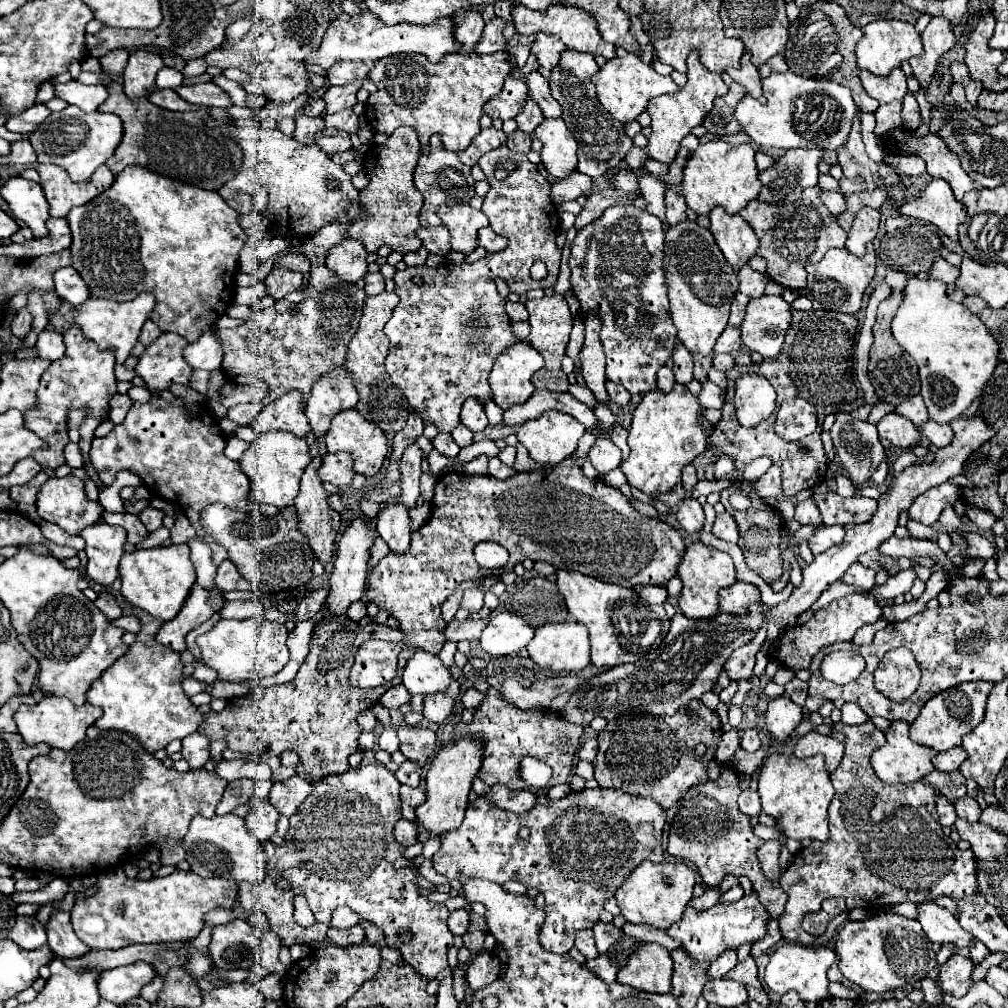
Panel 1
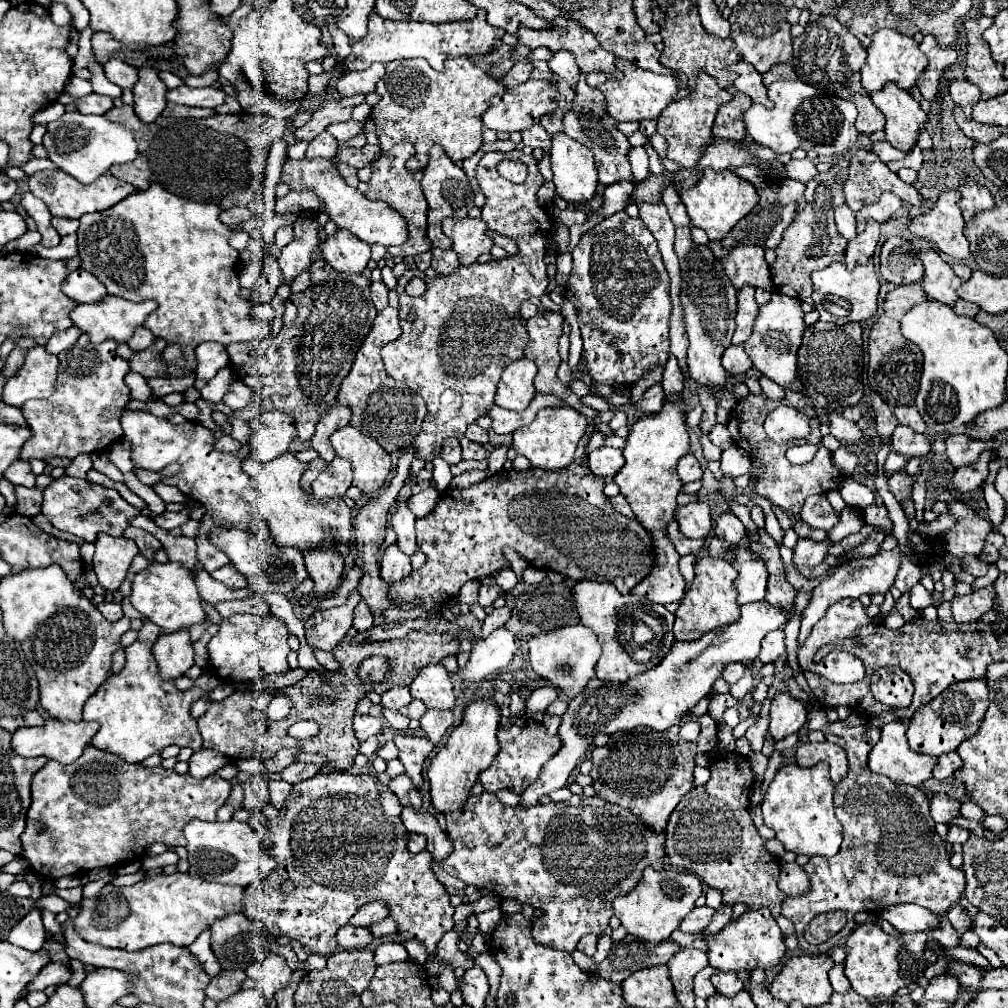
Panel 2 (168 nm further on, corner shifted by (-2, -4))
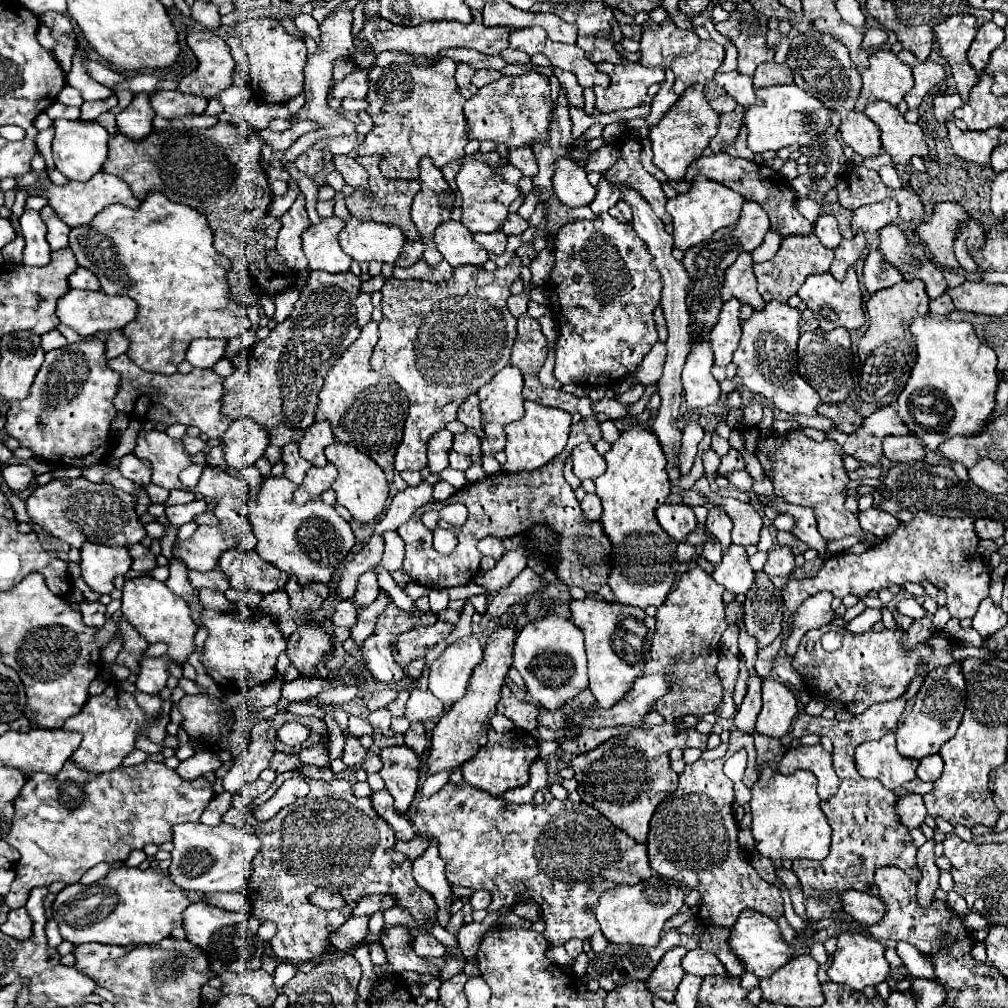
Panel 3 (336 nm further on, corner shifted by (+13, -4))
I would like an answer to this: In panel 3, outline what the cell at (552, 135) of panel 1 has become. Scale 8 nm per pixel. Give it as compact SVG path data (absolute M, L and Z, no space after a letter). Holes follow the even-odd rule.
M557 160L557 174L553 176L553 190L561 204L569 208L589 206L597 190L589 184L587 172L573 160Z

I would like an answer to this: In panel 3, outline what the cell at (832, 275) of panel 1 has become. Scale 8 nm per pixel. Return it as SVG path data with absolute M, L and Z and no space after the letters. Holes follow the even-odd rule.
M849 268L847 276L843 282L837 282L829 272L825 274L813 274L807 278L807 282L799 290L799 298L807 304L807 308L813 310L815 318L819 320L821 330L835 330L835 328L847 328L847 330L857 330L865 324L865 312L863 312L863 300L861 300L861 290L857 282L857 274L853 268Z

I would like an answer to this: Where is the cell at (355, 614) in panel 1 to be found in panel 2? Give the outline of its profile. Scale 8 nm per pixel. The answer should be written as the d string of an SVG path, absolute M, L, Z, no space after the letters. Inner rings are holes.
M364 600L358 602L358 606L354 608L354 628L362 632L362 630L368 630L372 626L372 622L374 622L374 618L372 618L368 604Z

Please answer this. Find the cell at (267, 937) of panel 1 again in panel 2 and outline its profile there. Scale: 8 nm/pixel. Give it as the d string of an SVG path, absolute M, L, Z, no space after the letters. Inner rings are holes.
M270 952L270 956L262 962L252 964L245 972L248 978L258 984L258 990L260 994L264 994L266 1000L272 1000L274 994L284 988L292 976L292 970L288 968L286 960L274 952Z

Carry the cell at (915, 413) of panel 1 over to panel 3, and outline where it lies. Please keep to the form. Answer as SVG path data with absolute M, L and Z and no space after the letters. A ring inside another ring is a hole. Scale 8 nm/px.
M883 406L871 416L867 416L863 424L851 434L839 432L837 428L825 432L825 436L835 440L845 454L869 466L879 464L883 456L882 442L885 436L905 436L905 434L909 434L909 430L891 406Z

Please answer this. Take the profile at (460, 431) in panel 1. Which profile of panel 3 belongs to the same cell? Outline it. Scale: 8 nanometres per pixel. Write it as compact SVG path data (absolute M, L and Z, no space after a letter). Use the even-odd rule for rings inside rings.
M455 450L449 454L449 462L451 462L451 464L449 464L451 468L455 468L455 470L463 470L463 472L473 464L469 456L465 456L465 454L457 454Z

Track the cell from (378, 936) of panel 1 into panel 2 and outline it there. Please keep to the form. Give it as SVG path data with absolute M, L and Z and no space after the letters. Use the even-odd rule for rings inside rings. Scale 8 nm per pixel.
M384 918L376 924L370 926L370 932L374 938L382 938L382 936L388 936L388 934L394 934L396 932L396 922L392 918Z

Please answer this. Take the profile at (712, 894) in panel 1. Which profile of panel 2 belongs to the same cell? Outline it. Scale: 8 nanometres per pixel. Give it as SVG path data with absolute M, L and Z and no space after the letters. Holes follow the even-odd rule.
M696 906L696 908L682 920L680 930L682 930L682 932L690 932L690 934L698 934L698 932L702 932L702 930L708 926L712 914L714 914L714 910L712 910L710 906L700 906L700 908Z

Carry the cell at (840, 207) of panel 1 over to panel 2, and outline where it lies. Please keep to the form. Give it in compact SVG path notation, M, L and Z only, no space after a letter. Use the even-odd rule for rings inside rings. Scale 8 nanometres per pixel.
M842 204L842 206L836 208L836 226L838 226L838 232L840 232L844 238L852 240L852 238L856 236L854 212L852 212L846 204Z

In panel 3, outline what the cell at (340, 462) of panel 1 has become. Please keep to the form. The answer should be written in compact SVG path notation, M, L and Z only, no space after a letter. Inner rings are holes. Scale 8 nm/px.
M327 464L325 468L317 468L311 466L305 474L305 480L301 482L299 490L293 494L293 500L297 504L305 504L317 496L321 496L333 482L333 478L337 478L337 468L333 464Z

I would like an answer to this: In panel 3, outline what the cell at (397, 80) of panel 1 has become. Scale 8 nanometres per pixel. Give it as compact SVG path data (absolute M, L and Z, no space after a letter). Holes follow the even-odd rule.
M443 58L441 62L433 66L413 66L413 64L391 64L391 66L375 66L369 70L369 116L375 122L375 128L365 136L365 142L357 146L357 154L377 154L383 156L379 162L379 168L383 176L397 180L418 180L419 160L423 156L429 156L437 168L443 168L445 164L459 160L465 156L465 144L467 144L467 122L463 116L463 104L465 98L457 94L455 84L455 70L457 64L451 58Z

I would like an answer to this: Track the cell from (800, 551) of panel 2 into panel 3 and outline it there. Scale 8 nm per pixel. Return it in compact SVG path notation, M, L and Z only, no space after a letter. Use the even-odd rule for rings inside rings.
M775 546L769 552L769 558L767 558L763 572L769 578L775 578L775 576L787 576L793 568L795 568L795 558L793 558L791 550L787 546Z

